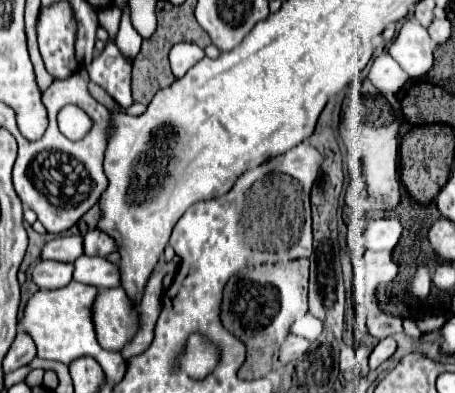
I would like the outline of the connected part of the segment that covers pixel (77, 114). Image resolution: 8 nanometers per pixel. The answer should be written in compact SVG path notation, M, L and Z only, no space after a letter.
M64 106L58 114L58 126L64 136L68 136L70 140L78 140L90 130L92 120L78 106Z

